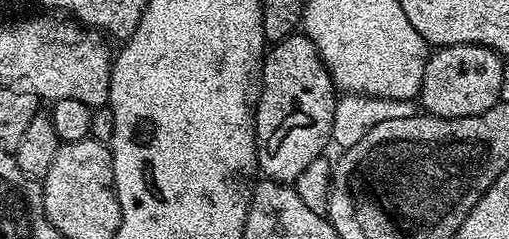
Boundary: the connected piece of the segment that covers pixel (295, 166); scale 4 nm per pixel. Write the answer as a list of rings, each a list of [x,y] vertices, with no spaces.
[[[295,32],[284,40],[273,43],[265,51],[262,60],[262,76],[258,101],[254,111],[254,140],[258,143],[258,169],[263,179],[272,182],[293,184],[312,164],[312,160],[327,153],[326,145],[331,145],[330,129],[332,128],[336,87],[330,79],[330,69],[322,63],[316,44],[306,37],[305,33]]]

